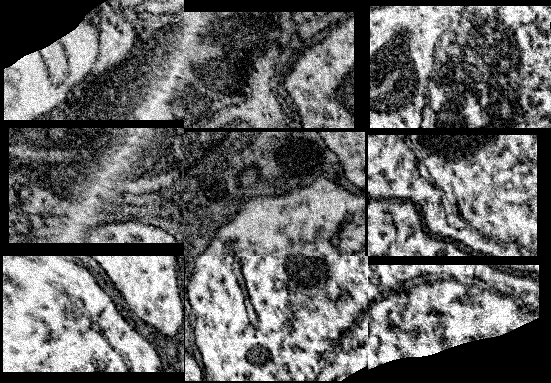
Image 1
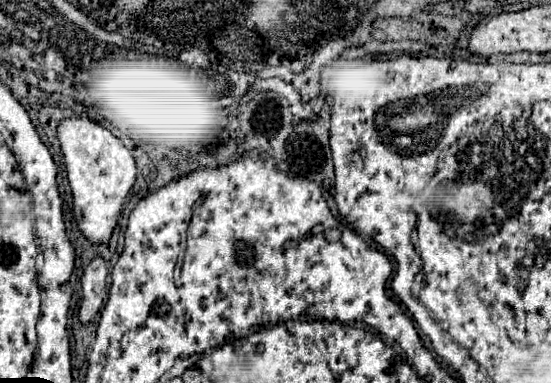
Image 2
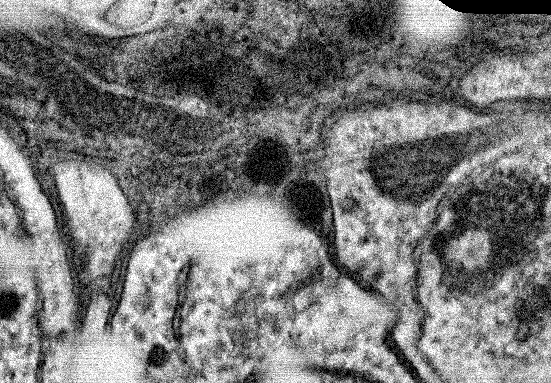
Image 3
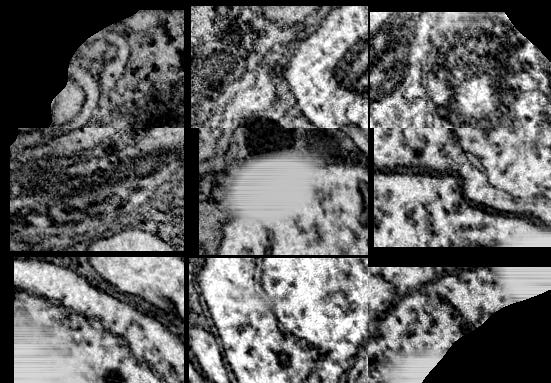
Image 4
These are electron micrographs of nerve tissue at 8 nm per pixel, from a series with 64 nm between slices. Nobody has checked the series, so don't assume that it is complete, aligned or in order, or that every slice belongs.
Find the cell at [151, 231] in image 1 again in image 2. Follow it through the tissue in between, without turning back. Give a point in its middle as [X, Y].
[100, 171]

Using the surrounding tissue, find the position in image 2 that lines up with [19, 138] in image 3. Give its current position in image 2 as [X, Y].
[20, 88]

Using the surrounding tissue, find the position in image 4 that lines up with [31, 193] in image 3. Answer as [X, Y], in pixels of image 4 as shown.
[94, 302]

